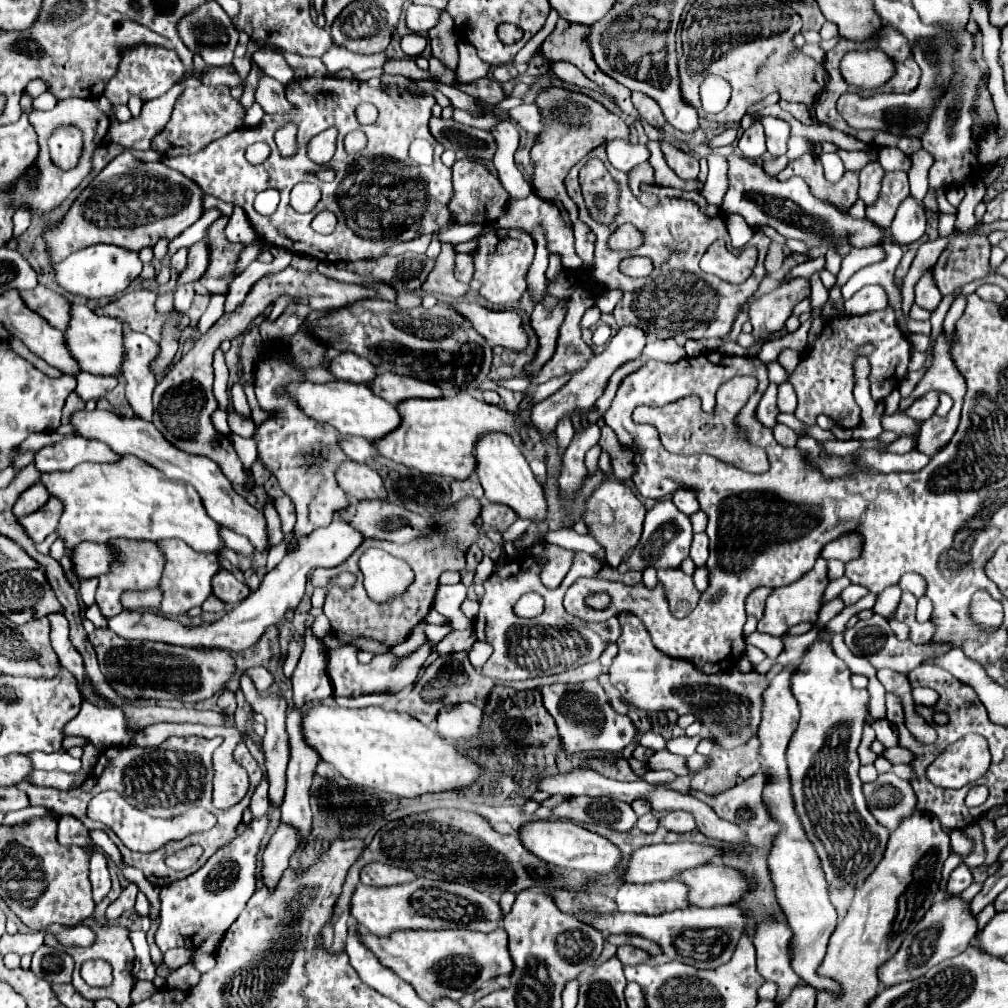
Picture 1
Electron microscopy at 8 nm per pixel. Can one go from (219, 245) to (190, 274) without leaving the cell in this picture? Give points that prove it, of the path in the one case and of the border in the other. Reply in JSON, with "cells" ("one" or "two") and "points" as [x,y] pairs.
{"cells":"two","points":[[199,280],[200,277],[202,277],[202,275],[206,272],[206,269],[210,264],[210,250],[208,240],[206,238]]}

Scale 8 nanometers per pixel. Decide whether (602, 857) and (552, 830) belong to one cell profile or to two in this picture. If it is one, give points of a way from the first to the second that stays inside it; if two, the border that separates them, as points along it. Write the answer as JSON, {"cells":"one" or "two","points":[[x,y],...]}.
{"cells":"one","points":[[599,843]]}

